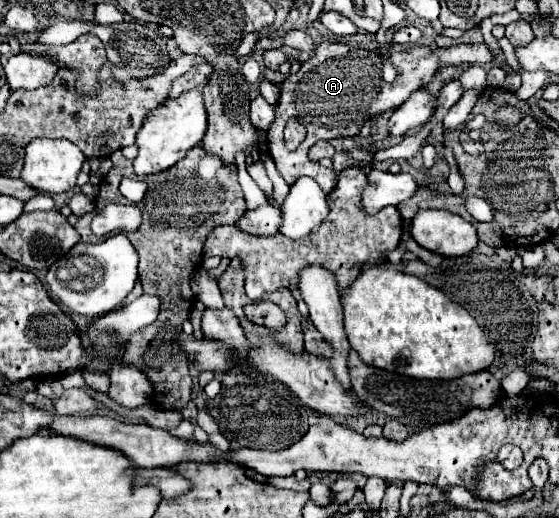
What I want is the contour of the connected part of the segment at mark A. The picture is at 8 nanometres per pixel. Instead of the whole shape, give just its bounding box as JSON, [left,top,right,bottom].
[266,41,492,193]

